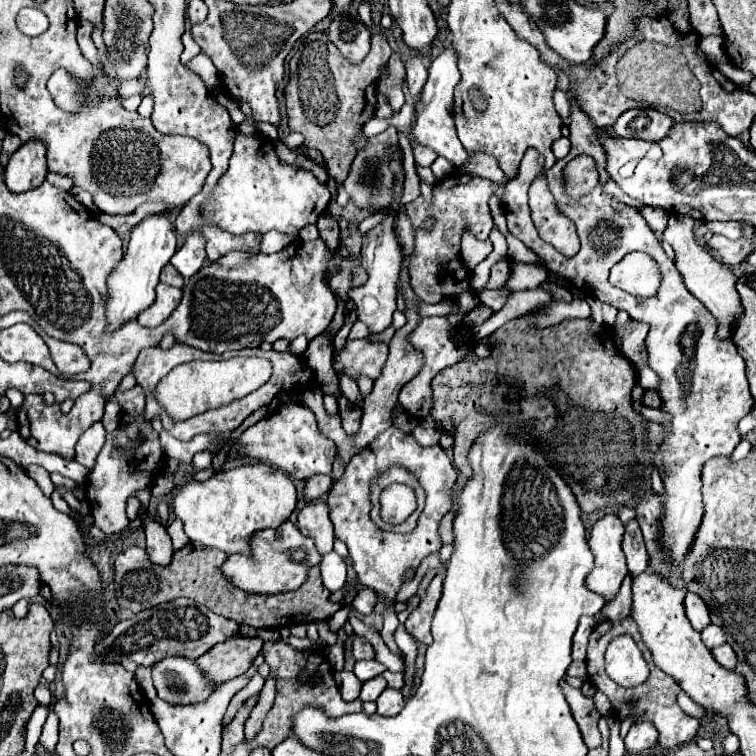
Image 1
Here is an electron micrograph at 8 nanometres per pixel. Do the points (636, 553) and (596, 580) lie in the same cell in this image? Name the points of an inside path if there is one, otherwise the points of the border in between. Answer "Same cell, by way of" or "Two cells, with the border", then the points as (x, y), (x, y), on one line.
Two cells, with the border (625, 525), (624, 537), (622, 538), (621, 545), (626, 559), (626, 564), (629, 570), (629, 575)

